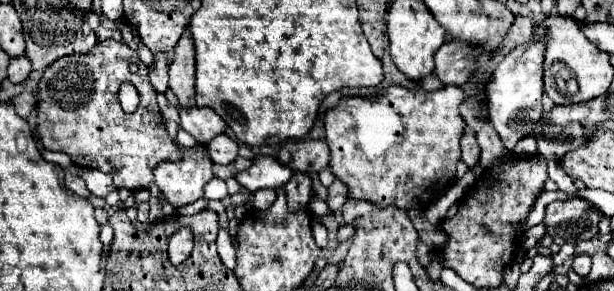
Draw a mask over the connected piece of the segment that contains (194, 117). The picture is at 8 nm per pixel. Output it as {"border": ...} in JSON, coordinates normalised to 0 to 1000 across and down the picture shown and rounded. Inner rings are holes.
{"border":[[[295,371],[295,419],[292,433],[308,454],[324,495],[340,495],[350,467],[363,460],[370,447],[366,412],[340,378],[340,371]]]}

